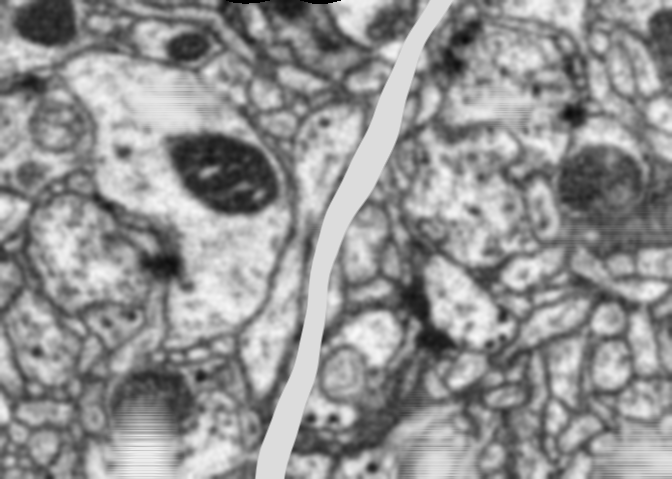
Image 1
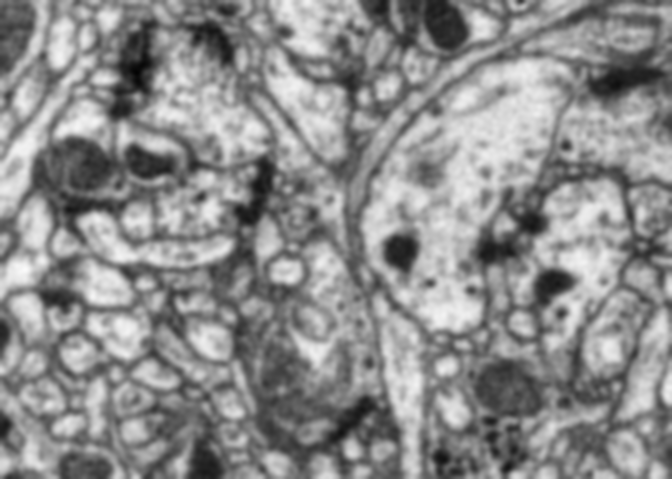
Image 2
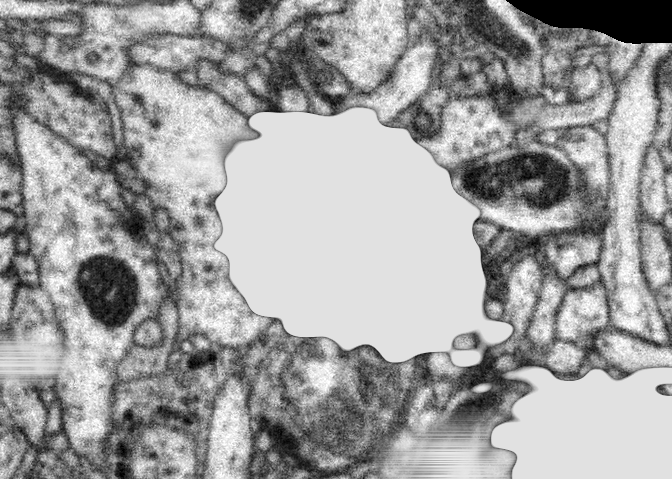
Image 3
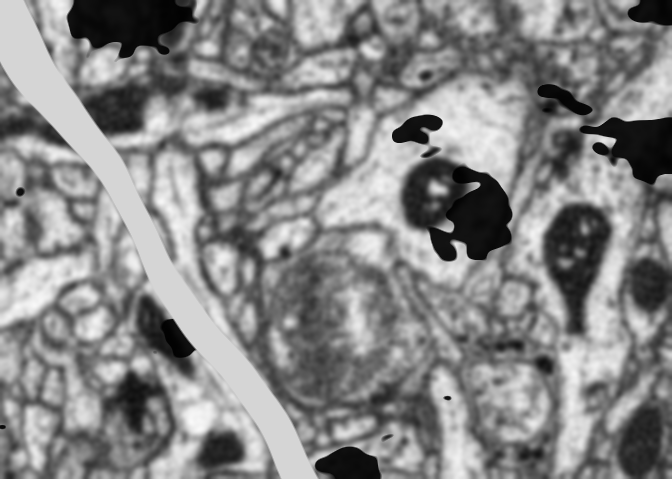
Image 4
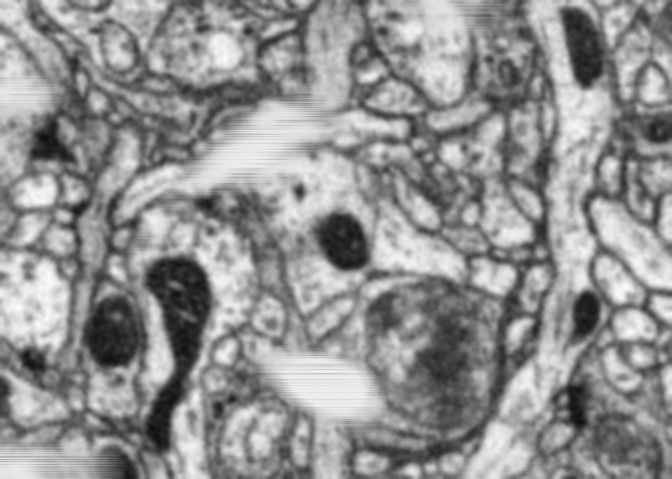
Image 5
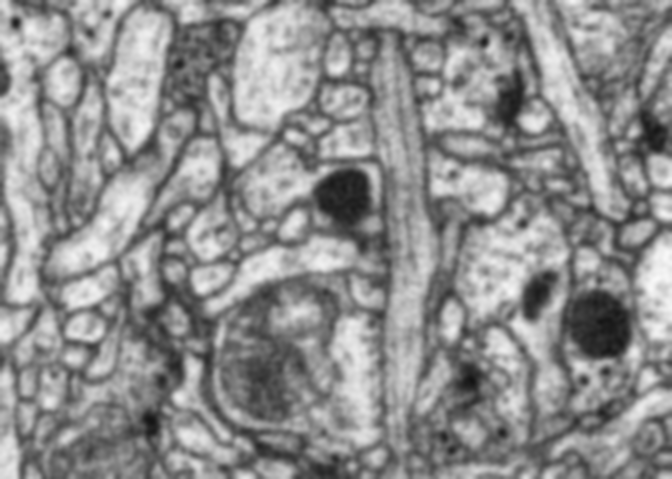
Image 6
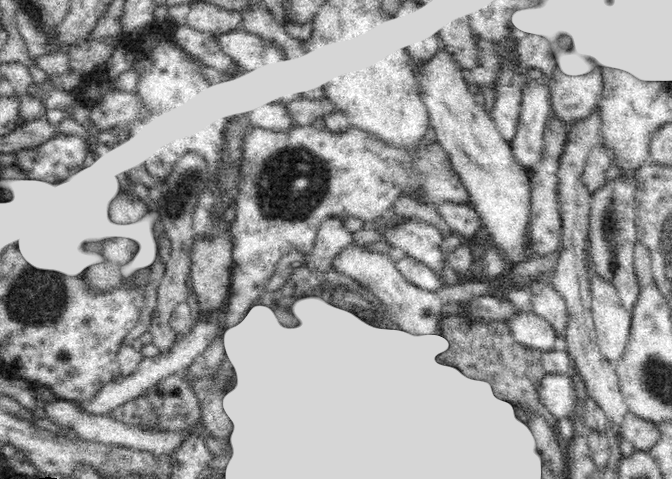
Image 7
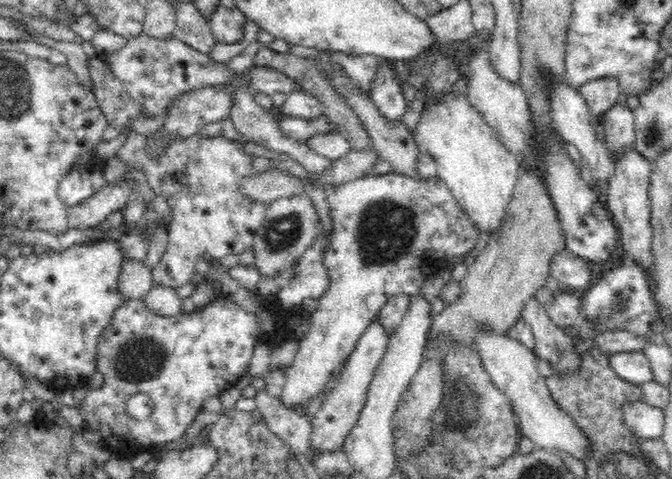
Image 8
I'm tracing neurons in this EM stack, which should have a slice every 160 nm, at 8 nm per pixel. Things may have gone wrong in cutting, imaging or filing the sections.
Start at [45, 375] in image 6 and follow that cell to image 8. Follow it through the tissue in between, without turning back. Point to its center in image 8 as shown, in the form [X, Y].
[646, 421]

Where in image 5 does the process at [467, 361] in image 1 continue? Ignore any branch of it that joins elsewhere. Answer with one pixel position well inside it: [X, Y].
[535, 282]

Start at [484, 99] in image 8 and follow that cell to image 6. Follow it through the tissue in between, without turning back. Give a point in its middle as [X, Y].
[125, 198]

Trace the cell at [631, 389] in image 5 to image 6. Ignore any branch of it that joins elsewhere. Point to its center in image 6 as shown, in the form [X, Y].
[101, 365]

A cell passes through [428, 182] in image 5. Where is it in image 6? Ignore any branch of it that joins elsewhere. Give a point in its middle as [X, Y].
[354, 141]

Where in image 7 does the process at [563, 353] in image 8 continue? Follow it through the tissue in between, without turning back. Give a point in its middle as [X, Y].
[420, 240]

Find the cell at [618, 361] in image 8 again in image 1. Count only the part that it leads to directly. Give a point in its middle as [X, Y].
[611, 367]

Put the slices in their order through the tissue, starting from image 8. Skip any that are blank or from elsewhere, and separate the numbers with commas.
8, 7, 6, 5, 4, 3, 2, 1

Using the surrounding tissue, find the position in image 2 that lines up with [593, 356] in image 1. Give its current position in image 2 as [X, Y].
[92, 343]

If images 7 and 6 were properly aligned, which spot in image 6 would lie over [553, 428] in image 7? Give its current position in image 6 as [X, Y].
[64, 418]

